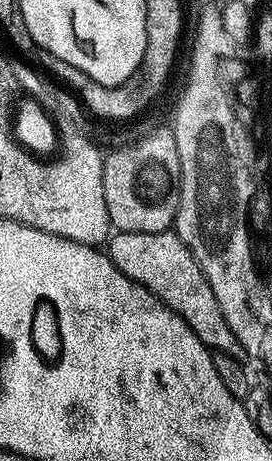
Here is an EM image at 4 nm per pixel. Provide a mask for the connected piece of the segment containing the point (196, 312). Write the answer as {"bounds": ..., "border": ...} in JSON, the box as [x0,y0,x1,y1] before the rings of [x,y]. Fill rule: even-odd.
{"bounds":[105,230,240,357],"border":[[[174,230],[157,233],[115,231],[105,244],[105,254],[113,261],[113,265],[117,265],[122,275],[149,289],[149,293],[156,295],[170,311],[176,311],[212,352],[232,357],[240,354],[237,337],[225,321],[225,313],[221,305],[217,305],[217,297],[205,273],[201,273],[193,253]]]}

